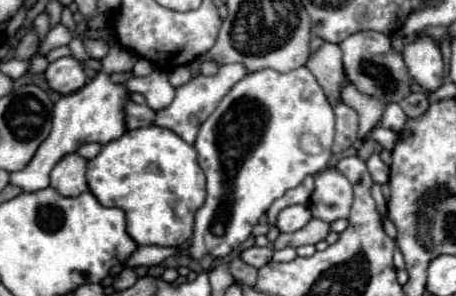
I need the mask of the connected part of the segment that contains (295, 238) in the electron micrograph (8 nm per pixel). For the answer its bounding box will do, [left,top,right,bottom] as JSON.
[274,218,330,248]

